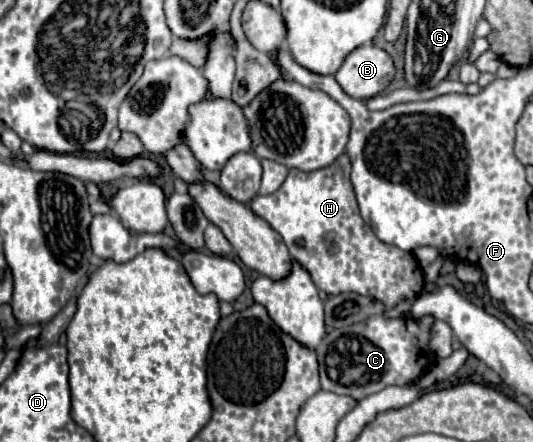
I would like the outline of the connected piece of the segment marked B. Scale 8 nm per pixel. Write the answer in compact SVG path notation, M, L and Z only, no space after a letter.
M366 44L348 54L348 60L344 60L340 72L336 72L336 80L348 96L368 100L384 92L394 80L394 74L392 56L378 46Z

